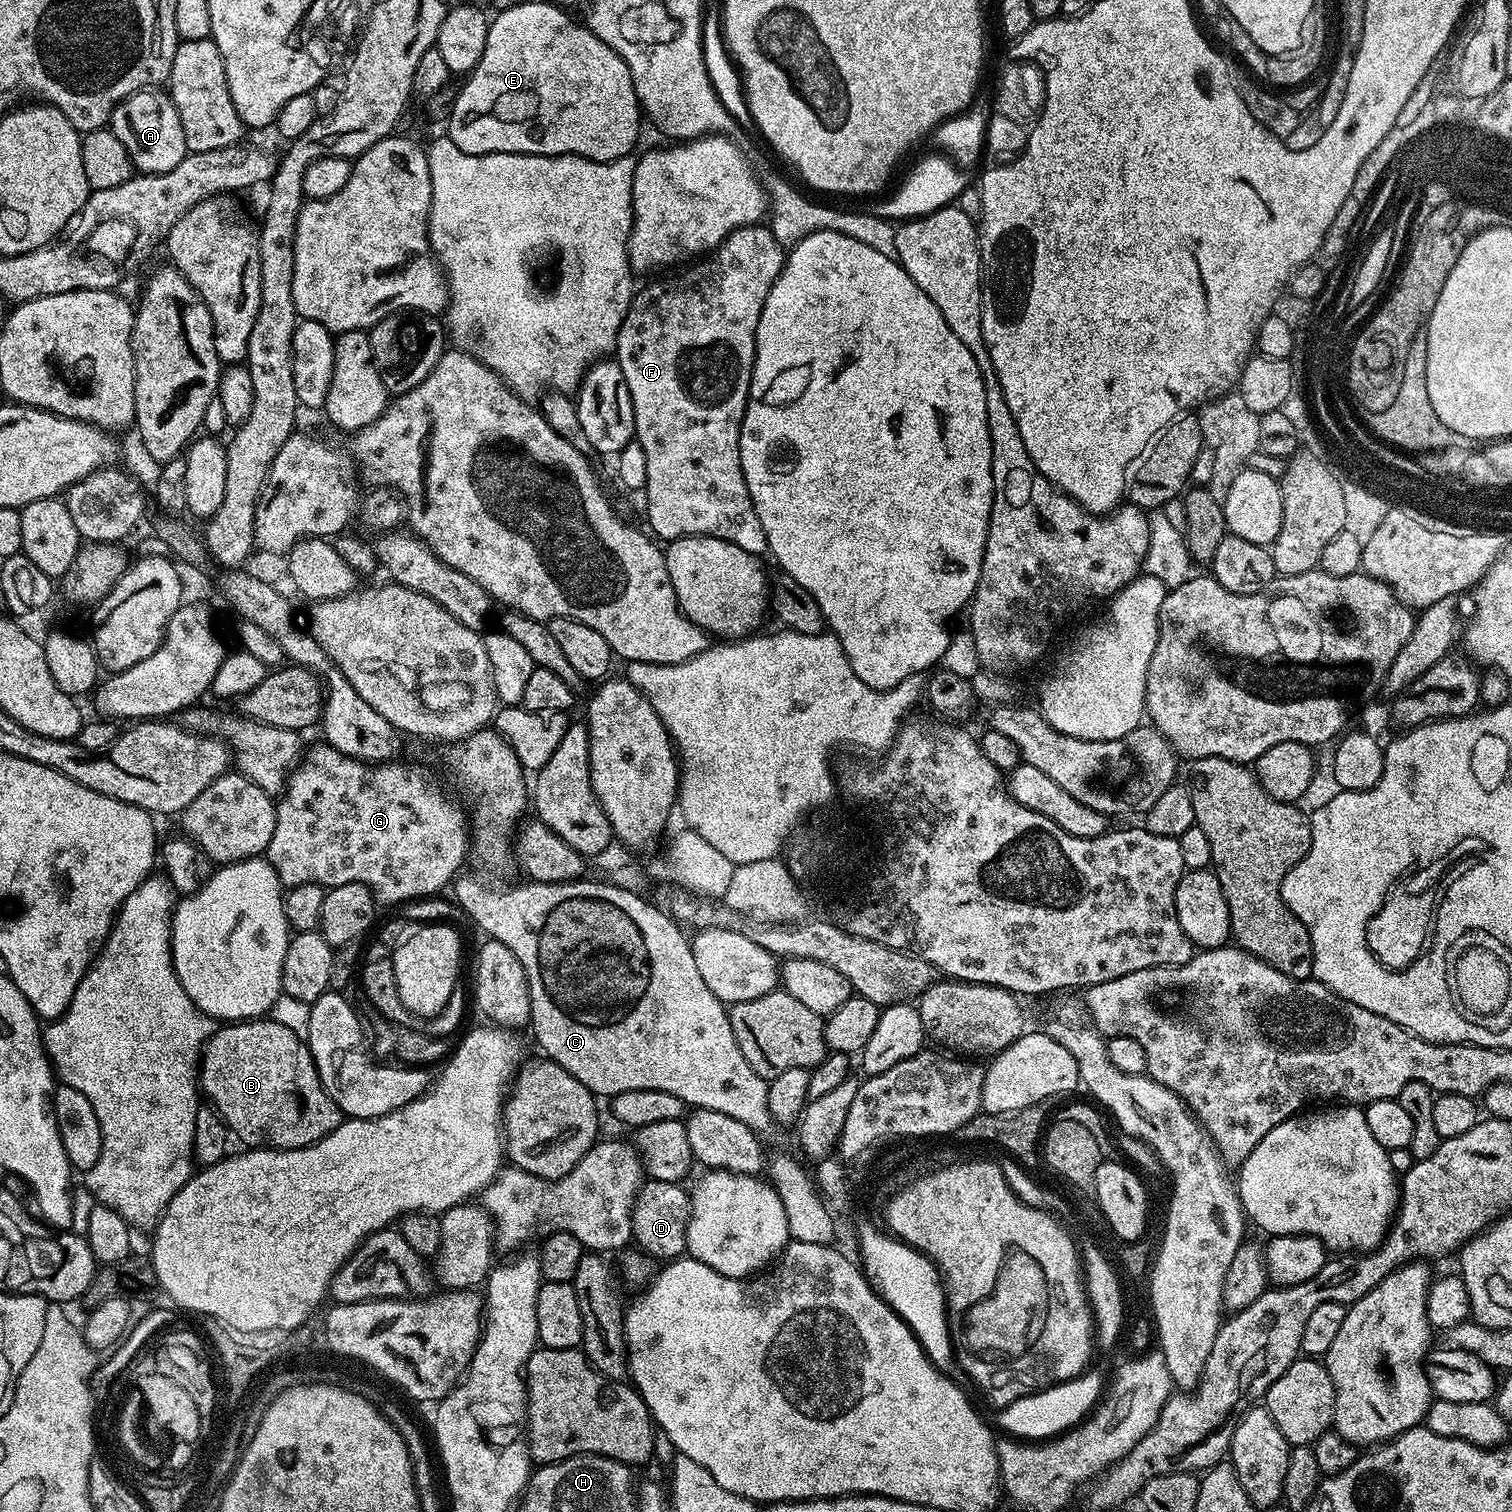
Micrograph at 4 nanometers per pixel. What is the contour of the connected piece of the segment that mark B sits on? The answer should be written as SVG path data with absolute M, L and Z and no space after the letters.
M257 1018L255 1020L246 1020L243 1022L228 1022L223 1026L217 1027L212 1033L207 1044L202 1049L200 1057L200 1067L198 1069L198 1088L202 1093L203 1099L215 1108L217 1114L227 1122L231 1135L241 1140L241 1145L249 1149L254 1148L305 1148L311 1144L317 1144L323 1136L328 1136L342 1122L342 1113L338 1105L328 1096L328 1092L322 1086L320 1075L316 1069L316 1064L312 1061L312 1055L308 1049L305 1037L294 1034L294 1030L286 1030L278 1022L271 1018Z

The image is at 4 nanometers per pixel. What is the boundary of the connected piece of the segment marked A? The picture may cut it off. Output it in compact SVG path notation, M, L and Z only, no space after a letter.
M146 88L130 94L112 111L110 127L118 142L126 146L133 169L145 176L174 170L174 166L178 166L178 162L182 162L189 153L186 134L182 134L182 118L178 118L171 95L164 90Z

